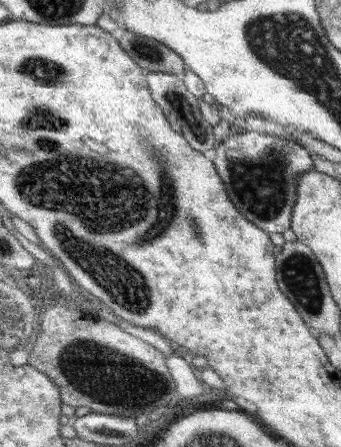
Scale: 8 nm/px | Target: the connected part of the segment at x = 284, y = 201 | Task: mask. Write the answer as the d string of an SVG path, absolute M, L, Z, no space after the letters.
M239 130L232 131L230 136L224 136L224 139L211 150L211 156L214 158L214 169L223 182L229 202L247 222L254 223L267 234L271 232L281 234L290 228L290 218L297 194L298 174L313 169L310 154L304 148L288 138L269 136L257 130L251 132Z

